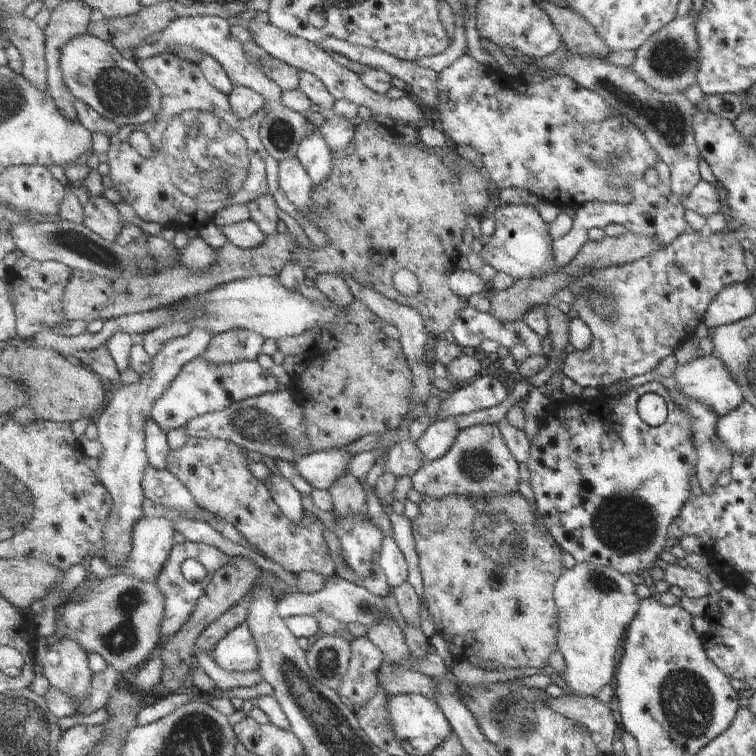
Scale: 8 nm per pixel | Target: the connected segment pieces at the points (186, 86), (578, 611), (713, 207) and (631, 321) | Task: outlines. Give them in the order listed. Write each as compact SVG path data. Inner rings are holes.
M169 52L138 60L138 64L163 92L163 108L150 123L122 126L117 136L109 138L109 147L105 153L108 155L112 188L124 202L132 206L143 222L157 222L163 227L179 231L190 228L197 231L212 221L216 212L235 205L246 205L247 202L261 198L261 194L269 192L267 188L243 188L249 177L253 176L253 157L265 154L266 148L259 140L259 128L265 118L265 110L256 112L245 120L239 118L233 112L230 96L217 90L205 78L199 65ZM139 131L146 132L151 138L157 150L155 156L143 158L131 144L131 135Z
M577 563L573 568L566 569L563 576L559 578L557 584L555 584L555 602L559 604L559 651L566 659L566 669L564 670L562 678L567 683L567 688L569 688L569 692L567 691L564 696L579 696L579 698L583 698L583 696L593 696L593 698L596 698L601 686L611 684L611 678L613 678L613 672L615 672L615 662L613 662L613 658L615 658L615 648L617 648L617 644L621 642L621 634L626 634L625 626L631 624L631 618L635 618L636 610L639 608L639 598L637 594L635 594L635 586L631 583L631 580L629 580L628 575L616 571L614 567Z
M701 179L689 190L689 194L679 202L684 210L691 210L699 216L707 218L709 214L717 214L721 211L722 205L717 192L715 186Z
M704 230L680 234L671 244L635 262L593 270L570 286L575 294L577 318L589 328L591 340L585 352L567 353L560 371L581 388L604 388L654 370L663 358L692 337L695 326L702 322L703 313L719 290L749 278L743 262L743 250L735 238Z

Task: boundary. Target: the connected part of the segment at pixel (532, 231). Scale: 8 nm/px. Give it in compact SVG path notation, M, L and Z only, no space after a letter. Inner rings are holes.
M517 204L495 205L492 209L495 230L486 240L480 257L485 268L495 268L497 272L508 274L514 279L532 279L557 273L555 264L555 250L551 239L550 224L541 218L535 206L517 206Z

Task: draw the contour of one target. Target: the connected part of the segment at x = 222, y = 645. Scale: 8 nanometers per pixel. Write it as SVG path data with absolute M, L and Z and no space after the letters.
M247 622L232 630L212 650L212 658L223 670L251 672L260 670L259 648Z

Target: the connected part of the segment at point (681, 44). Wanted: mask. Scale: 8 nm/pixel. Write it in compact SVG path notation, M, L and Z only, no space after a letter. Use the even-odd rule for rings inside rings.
M684 14L671 19L659 32L651 34L637 50L633 51L635 60L628 66L629 70L653 90L669 94L671 90L685 92L689 86L695 86L695 54L697 54L697 34L695 34L695 14Z

